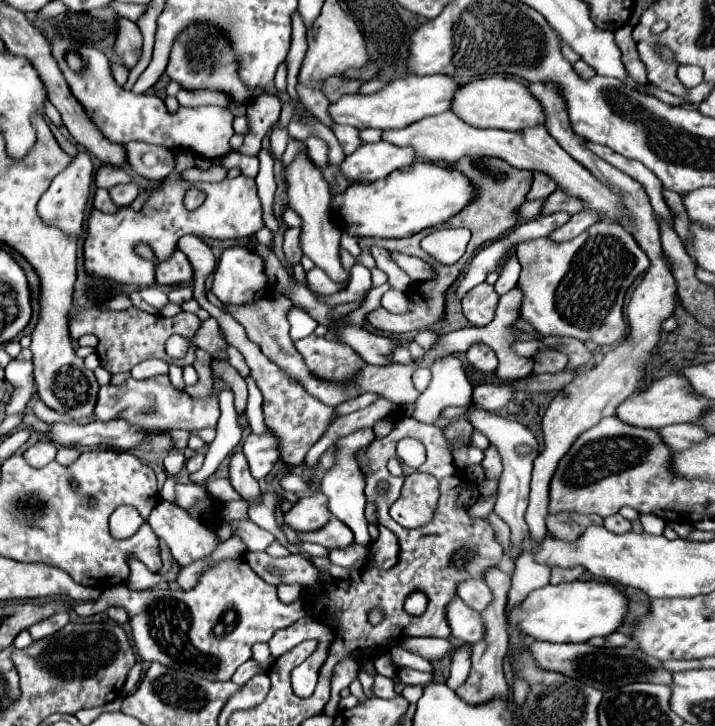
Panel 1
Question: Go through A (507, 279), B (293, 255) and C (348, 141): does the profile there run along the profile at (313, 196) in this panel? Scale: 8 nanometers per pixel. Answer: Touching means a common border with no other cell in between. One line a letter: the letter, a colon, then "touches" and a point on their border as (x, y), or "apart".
A: apart
B: touches (299, 241)
C: apart

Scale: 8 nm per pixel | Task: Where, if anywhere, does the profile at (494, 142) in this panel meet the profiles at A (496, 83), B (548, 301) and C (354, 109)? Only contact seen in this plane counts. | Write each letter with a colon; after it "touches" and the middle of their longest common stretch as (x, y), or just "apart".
A: touches (491, 128)
B: touches (609, 221)
C: touches (416, 121)

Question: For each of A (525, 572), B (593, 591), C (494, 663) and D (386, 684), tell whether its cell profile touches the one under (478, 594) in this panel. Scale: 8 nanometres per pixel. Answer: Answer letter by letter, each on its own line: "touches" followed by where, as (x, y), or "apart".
A: apart
B: apart
C: touches (490, 592)
D: apart

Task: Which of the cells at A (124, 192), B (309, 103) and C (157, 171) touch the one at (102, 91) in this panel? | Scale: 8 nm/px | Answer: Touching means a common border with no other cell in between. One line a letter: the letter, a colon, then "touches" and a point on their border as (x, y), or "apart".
A: apart
B: apart
C: touches (150, 144)

